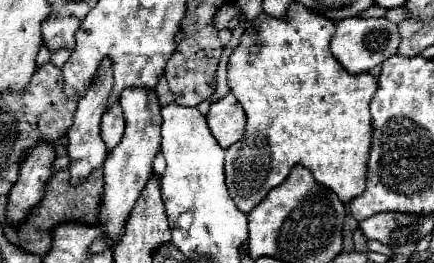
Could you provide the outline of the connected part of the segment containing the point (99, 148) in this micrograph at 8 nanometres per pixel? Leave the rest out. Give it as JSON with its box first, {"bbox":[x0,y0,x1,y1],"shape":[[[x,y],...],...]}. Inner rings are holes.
{"bbox":[68,58,112,185],"shape":[[[105,58],[98,69],[96,79],[90,83],[86,93],[78,99],[78,107],[74,113],[74,123],[68,131],[68,155],[70,155],[70,181],[76,185],[82,179],[90,175],[92,169],[102,167],[102,163],[108,157],[108,147],[100,137],[100,117],[106,111],[106,103],[112,91],[112,63],[110,59]]]}

